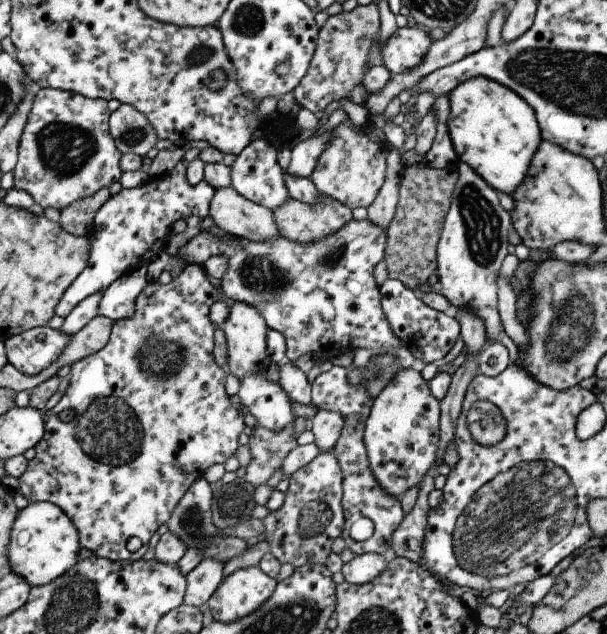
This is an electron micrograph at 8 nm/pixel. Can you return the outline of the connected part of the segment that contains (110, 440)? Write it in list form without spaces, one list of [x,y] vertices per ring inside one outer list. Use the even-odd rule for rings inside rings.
[[[187,264],[185,269],[177,278],[170,283],[161,284],[158,281],[151,281],[145,285],[145,289],[137,295],[135,301],[135,313],[133,317],[127,319],[117,319],[113,323],[111,336],[107,345],[89,355],[73,365],[71,369],[71,379],[69,388],[61,397],[59,403],[44,412],[45,435],[43,440],[35,447],[35,458],[29,462],[25,473],[19,477],[19,491],[29,500],[29,504],[37,502],[49,502],[57,505],[73,521],[75,529],[79,531],[79,542],[82,548],[88,549],[95,557],[106,558],[112,561],[129,561],[133,562],[142,559],[147,553],[147,544],[157,529],[171,519],[173,509],[179,504],[185,491],[195,483],[195,479],[203,476],[205,469],[220,463],[224,465],[230,458],[235,456],[239,449],[239,435],[243,432],[246,425],[244,423],[244,414],[239,407],[231,403],[229,395],[225,390],[226,374],[215,363],[213,357],[214,333],[217,325],[209,318],[210,307],[213,303],[221,300],[221,292],[217,289],[214,282],[202,269],[196,264]],[[71,409],[75,411],[75,418],[69,423],[63,423],[59,419],[60,411]],[[132,537],[137,537],[143,543],[141,549],[131,553],[127,549],[127,543]]]

